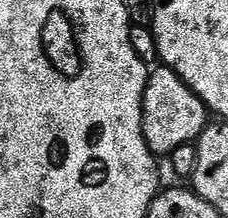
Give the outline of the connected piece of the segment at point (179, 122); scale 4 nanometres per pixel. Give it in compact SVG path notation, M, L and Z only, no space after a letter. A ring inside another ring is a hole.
M166 67L150 70L143 96L143 134L147 145L156 155L169 155L177 147L198 142L199 136L209 124L209 110L200 97Z

